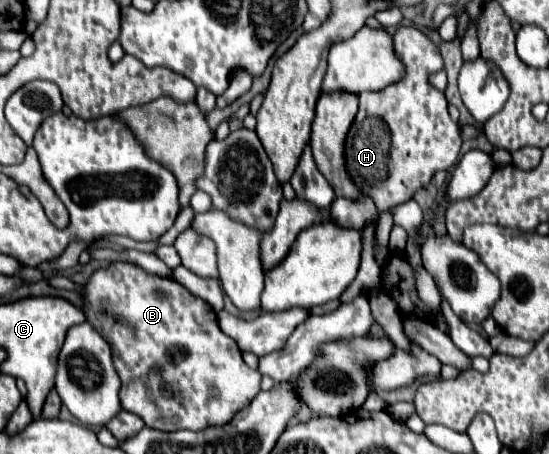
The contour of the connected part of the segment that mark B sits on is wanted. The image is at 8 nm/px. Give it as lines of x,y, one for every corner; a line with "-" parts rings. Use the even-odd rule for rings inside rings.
128,261
110,263
106,269
96,269
86,285
76,285
68,277
54,277
54,287
76,291
84,299
84,315
98,333
110,343
114,367
122,379
120,401
126,411
140,415
146,427
162,431
178,429
206,429
212,425
226,425
238,411
242,411
260,391
260,373
250,369
234,339
222,333
214,309
200,297
194,297
186,287
172,277
146,273
140,265

